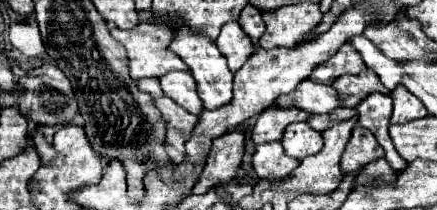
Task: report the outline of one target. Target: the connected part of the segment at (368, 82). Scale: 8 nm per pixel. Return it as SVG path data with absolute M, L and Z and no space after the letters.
M365 70L359 76L341 76L333 82L333 86L337 88L339 98L343 100L343 106L349 108L355 108L361 100L365 100L373 92L389 94L389 90L381 84L381 80L371 70Z

